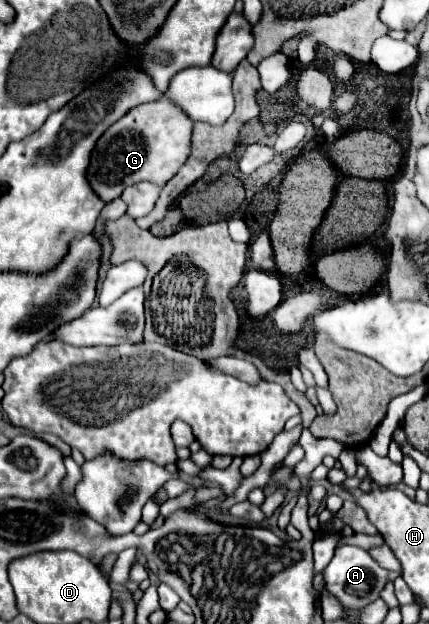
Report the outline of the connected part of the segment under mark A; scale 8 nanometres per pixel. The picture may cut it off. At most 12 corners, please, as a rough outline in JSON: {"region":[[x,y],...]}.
{"region":[[343,544],[325,568],[327,590],[345,608],[379,598],[397,574]]}

